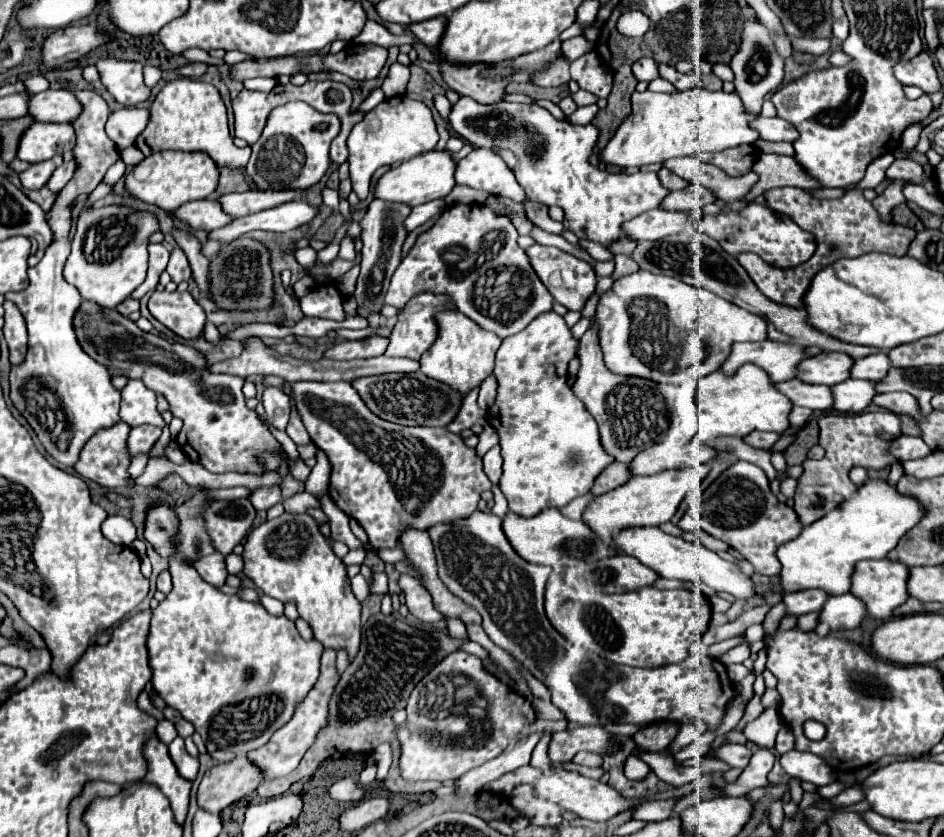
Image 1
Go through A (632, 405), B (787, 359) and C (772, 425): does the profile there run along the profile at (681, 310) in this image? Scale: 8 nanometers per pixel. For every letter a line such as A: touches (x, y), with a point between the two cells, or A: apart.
A: touches (614, 372)
B: touches (739, 342)
C: touches (708, 374)

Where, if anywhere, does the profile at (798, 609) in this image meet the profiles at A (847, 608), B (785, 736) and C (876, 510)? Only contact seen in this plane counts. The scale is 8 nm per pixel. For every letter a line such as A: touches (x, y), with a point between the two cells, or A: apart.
A: touches (823, 605)
B: apart
C: touches (809, 589)

